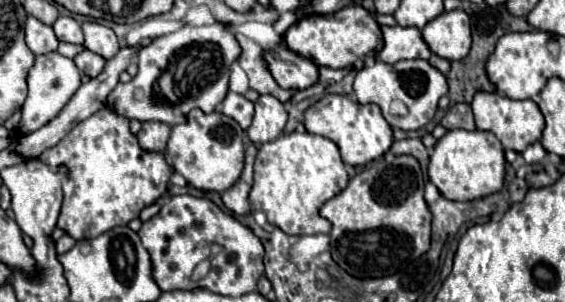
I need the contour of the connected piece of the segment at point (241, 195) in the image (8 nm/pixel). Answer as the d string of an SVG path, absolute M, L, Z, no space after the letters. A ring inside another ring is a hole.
M249 145L247 153L245 153L247 155L245 157L245 169L243 169L239 181L231 189L221 193L221 199L223 199L225 207L229 211L233 211L235 215L247 215L251 211L247 195L249 195L251 185L253 185L253 157L255 157L255 153L257 153L257 149L253 145Z

